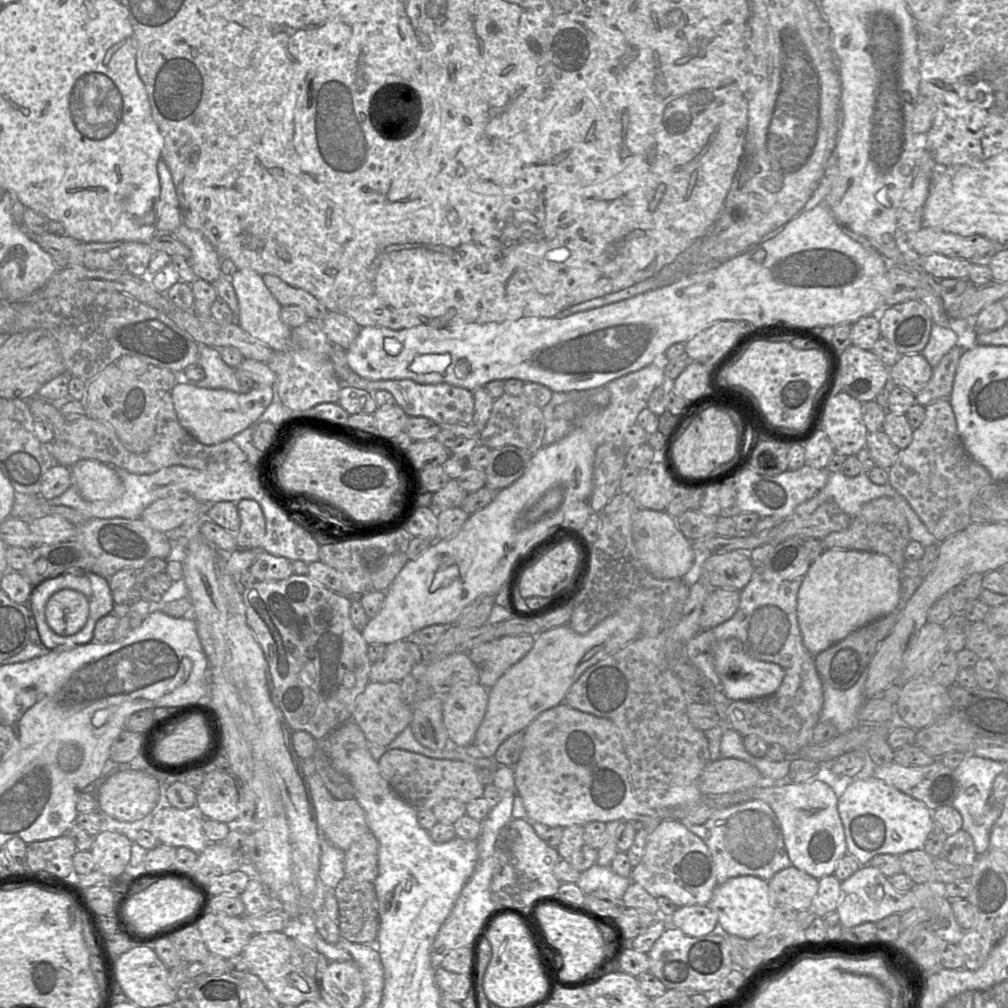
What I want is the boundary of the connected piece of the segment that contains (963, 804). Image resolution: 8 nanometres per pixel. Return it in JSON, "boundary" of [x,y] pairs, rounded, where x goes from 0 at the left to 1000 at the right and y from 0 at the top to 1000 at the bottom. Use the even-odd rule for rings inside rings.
{"boundary":[[[959,748],[956,755],[947,762],[951,777],[951,786],[944,796],[944,800],[955,812],[954,823],[958,824],[965,832],[968,845],[971,849],[982,842],[982,826],[985,818],[993,809],[993,798],[981,799],[981,790],[987,772],[997,767],[997,758],[963,748]]]}

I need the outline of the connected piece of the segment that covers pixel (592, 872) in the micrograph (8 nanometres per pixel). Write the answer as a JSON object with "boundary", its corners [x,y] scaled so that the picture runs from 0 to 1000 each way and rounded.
{"boundary":[[[588,858],[585,862],[576,865],[571,877],[581,887],[592,883],[599,883],[612,891],[617,891],[619,885],[628,874],[609,866],[604,859]]]}

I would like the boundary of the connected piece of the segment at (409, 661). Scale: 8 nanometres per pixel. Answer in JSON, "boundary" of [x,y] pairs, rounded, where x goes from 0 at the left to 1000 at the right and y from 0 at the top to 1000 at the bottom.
{"boundary":[[[403,635],[387,638],[381,652],[368,659],[367,676],[396,677],[406,671],[413,660]]]}

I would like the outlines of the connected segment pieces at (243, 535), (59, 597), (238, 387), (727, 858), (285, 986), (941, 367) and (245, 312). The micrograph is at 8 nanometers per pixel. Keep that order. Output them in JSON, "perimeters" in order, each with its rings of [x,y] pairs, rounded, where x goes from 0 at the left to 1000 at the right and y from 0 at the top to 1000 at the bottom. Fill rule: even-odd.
{"perimeters":[[[[252,496],[234,498],[238,523],[234,528],[236,544],[258,547],[259,536],[264,529],[264,518],[259,502]]],[[[61,585],[49,593],[45,610],[54,628],[70,631],[84,621],[88,611],[88,596],[77,586]]],[[[198,342],[195,362],[201,367],[202,374],[197,378],[189,379],[191,383],[226,387],[238,391],[254,384],[248,375],[244,381],[240,381],[234,374],[234,365],[229,365],[222,360],[215,345]]],[[[756,795],[712,803],[699,816],[683,818],[683,822],[703,841],[710,859],[711,877],[732,869],[748,869],[763,874],[773,864],[786,859],[772,812]]],[[[265,925],[251,928],[241,944],[246,963],[256,968],[271,989],[279,997],[296,997],[319,991],[317,970],[326,956],[326,952],[313,942],[287,930],[281,925]]],[[[946,344],[926,365],[923,377],[909,391],[909,399],[911,401],[919,404],[932,397],[940,397],[944,389],[949,363],[955,348],[955,344]]],[[[228,262],[228,282],[236,298],[235,321],[248,333],[268,344],[272,349],[284,347],[288,342],[290,326],[278,314],[280,303],[264,285],[260,273],[237,266],[231,268],[231,265],[233,263]]]]}

